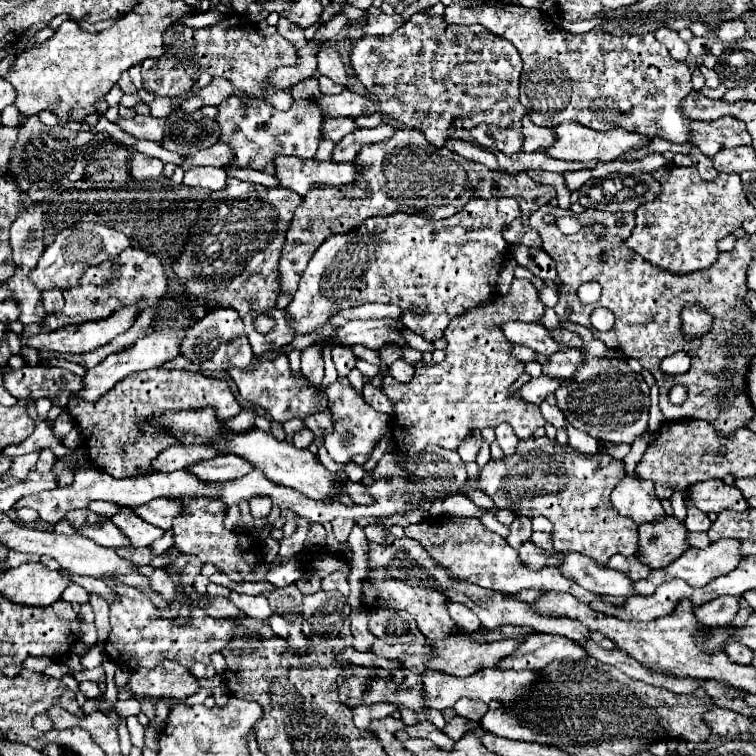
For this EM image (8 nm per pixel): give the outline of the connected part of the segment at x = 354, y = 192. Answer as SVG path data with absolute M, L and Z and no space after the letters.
M396 130L396 134L384 142L368 144L360 150L354 160L360 166L356 182L348 186L316 186L310 190L302 204L296 208L296 214L286 232L286 244L280 256L280 294L294 294L300 274L304 274L308 260L314 256L318 246L334 234L348 234L364 224L372 216L388 216L394 212L420 214L430 220L444 220L460 212L472 198L504 198L512 196L520 204L520 218L516 218L504 234L510 244L524 244L542 248L540 236L528 226L528 218L540 206L556 198L554 186L536 184L526 172L516 176L492 172L484 164L470 162L448 148L436 148L430 144L420 130Z

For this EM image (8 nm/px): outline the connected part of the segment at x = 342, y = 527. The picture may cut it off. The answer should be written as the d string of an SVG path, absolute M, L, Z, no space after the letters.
M336 518L336 520L332 520L332 526L334 526L334 534L336 534L338 542L346 542L348 534L350 534L350 530L354 526L354 522L348 520L348 518Z

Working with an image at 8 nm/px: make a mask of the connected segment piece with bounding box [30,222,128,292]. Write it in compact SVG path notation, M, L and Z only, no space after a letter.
M84 222L84 224L76 226L74 230L64 230L56 236L56 240L42 254L38 268L30 272L30 278L42 292L48 288L54 288L54 286L66 290L82 278L82 274L88 270L88 266L98 266L100 262L118 256L126 248L128 248L128 238L122 232L94 224L94 222L92 224Z

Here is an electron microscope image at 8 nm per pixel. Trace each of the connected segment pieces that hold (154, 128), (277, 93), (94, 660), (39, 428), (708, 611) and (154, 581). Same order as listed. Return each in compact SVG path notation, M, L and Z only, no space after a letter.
M138 114L138 116L130 118L130 120L116 118L114 124L118 124L120 130L124 130L126 134L130 134L134 138L160 142L162 140L162 128L166 124L166 118L154 118L154 116L140 116Z
M268 90L264 96L268 102L272 102L278 110L288 110L292 106L292 96L288 90Z
M92 646L92 648L90 648L90 650L80 658L80 662L82 662L82 670L96 668L96 666L100 666L100 664L104 662L104 650Z
M38 422L36 424L36 430L30 438L26 438L24 442L20 444L12 444L12 446L6 446L2 450L4 456L20 456L20 454L28 454L28 452L36 452L36 450L42 450L42 448L50 448L57 458L62 458L66 455L71 455L73 451L67 449L60 440L58 440L46 422Z
M720 596L712 602L706 602L702 606L694 606L696 618L700 624L730 624L738 612L738 598L734 596Z
M136 566L136 570L140 570L140 574L144 574L144 576L148 576L152 590L156 590L160 596L168 598L168 602L176 600L176 586L164 570L154 570L152 566Z

